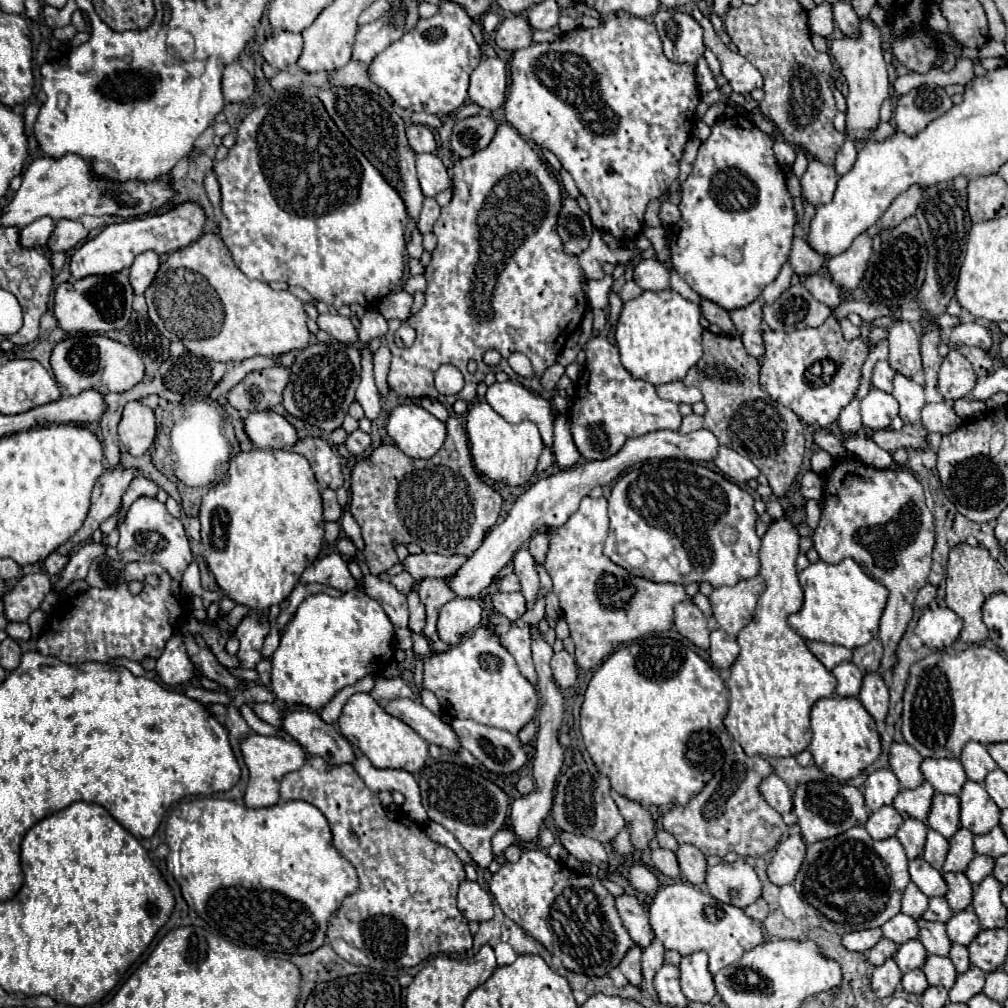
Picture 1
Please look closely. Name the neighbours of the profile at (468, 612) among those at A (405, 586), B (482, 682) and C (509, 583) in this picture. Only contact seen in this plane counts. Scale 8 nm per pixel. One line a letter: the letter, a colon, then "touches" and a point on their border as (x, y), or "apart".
A: apart
B: touches (464, 635)
C: apart

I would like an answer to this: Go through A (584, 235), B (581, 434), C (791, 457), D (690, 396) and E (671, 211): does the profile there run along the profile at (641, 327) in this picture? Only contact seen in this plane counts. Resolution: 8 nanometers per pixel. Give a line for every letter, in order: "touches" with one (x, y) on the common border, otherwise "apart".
A: apart
B: touches (627, 370)
C: touches (689, 369)
D: touches (668, 382)
E: apart

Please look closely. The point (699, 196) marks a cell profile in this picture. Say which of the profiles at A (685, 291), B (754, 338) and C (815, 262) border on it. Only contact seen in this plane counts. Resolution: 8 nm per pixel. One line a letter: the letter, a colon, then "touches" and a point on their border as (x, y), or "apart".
A: touches (686, 282)
B: touches (745, 305)
C: touches (790, 248)

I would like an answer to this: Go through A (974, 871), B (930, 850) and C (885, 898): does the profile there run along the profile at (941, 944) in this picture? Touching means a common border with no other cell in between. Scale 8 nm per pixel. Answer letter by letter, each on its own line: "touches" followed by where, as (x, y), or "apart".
A: apart
B: apart
C: apart

